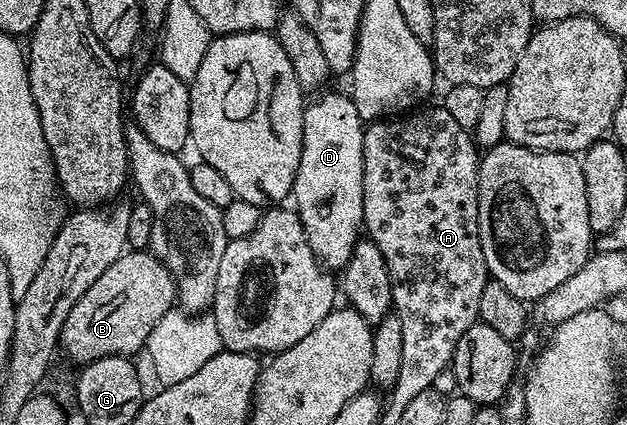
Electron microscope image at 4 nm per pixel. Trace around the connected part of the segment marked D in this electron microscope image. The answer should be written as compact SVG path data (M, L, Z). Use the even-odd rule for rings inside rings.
M326 92L316 95L312 99L316 100L312 104L310 101L303 110L303 145L301 146L301 162L297 166L297 178L295 179L295 191L293 193L295 204L293 203L293 208L294 211L299 213L305 230L305 238L309 238L309 246L323 267L328 270L342 270L349 262L356 242L360 240L361 229L363 228L363 130L365 121L357 114L357 106L351 101L350 95L343 93L342 96L339 92Z

